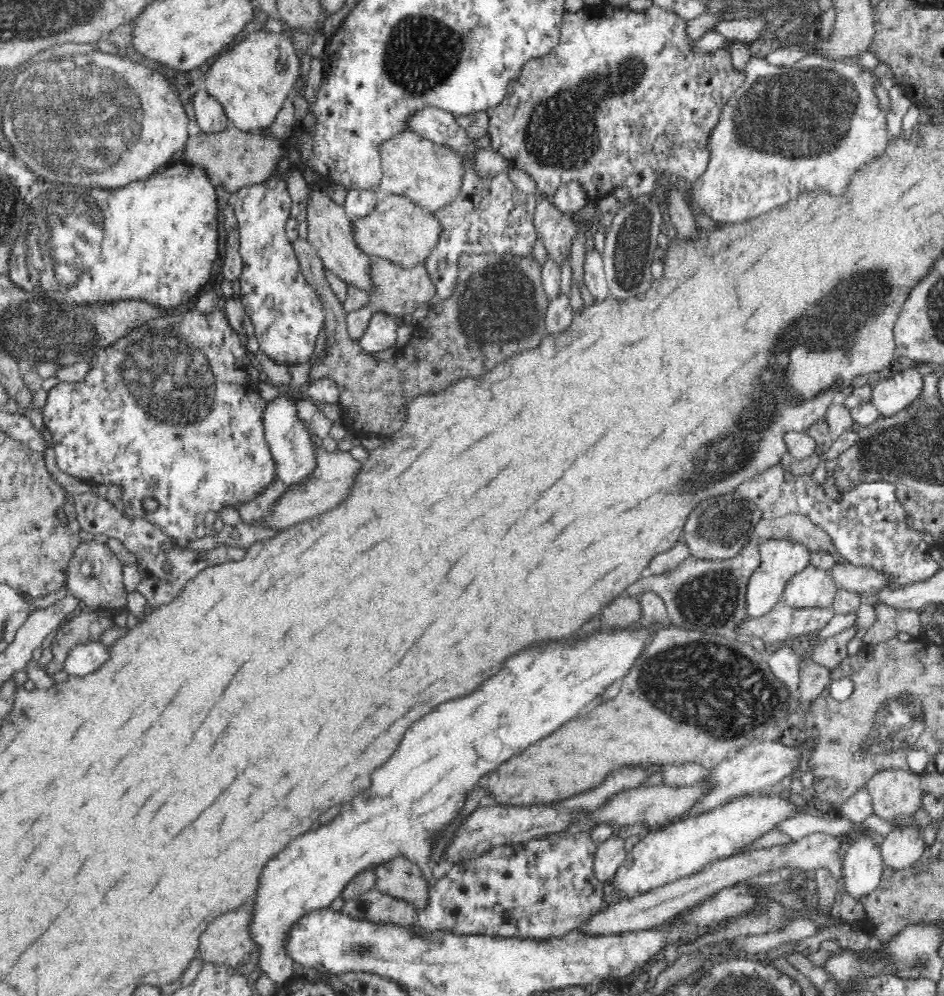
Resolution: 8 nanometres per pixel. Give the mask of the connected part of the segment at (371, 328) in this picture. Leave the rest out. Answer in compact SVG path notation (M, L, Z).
M375 310L358 342L368 354L375 355L380 350L396 347L396 328L391 314Z

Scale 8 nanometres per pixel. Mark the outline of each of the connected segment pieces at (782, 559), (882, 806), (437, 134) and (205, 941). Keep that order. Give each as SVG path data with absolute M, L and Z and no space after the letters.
M765 540L760 544L759 563L751 572L745 590L746 618L759 618L771 612L783 599L786 581L812 562L809 550L790 540Z
M876 769L865 786L871 797L872 812L883 819L911 815L920 806L921 780L912 770Z
M426 105L416 109L403 118L404 128L417 133L420 137L429 138L435 142L453 144L457 150L468 150L470 138L466 135L454 115L434 105Z
M247 901L237 909L229 911L228 914L216 916L210 924L200 933L198 937L196 952L193 958L196 958L200 964L223 964L238 973L253 978L257 973L257 950L249 939L247 934L247 918L249 917L250 902Z

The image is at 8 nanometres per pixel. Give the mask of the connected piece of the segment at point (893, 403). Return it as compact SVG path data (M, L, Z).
M903 370L871 389L871 401L882 417L894 415L915 402L923 389L923 376L916 370Z

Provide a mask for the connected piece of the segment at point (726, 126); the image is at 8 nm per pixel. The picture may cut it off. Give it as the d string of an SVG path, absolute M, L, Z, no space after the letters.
M807 51L802 58L790 64L770 64L765 59L752 57L745 66L742 84L739 84L736 92L726 99L716 124L710 128L704 140L708 164L697 178L691 181L693 195L691 201L696 202L696 206L714 222L738 222L774 208L774 204L780 204L782 200L786 200L786 196L796 196L800 190L818 188L818 184L842 188L842 184L846 184L846 172L850 172L850 168L854 168L854 164L858 164L858 160L862 160L862 156L866 156L870 148L878 148L878 144L882 144L884 140L884 132L887 132L884 111L880 109L873 91L876 81L870 71L864 70L862 66L851 61L837 61L836 58L828 58L826 54L820 52Z

